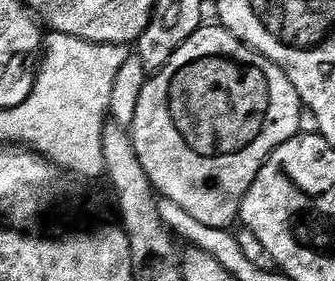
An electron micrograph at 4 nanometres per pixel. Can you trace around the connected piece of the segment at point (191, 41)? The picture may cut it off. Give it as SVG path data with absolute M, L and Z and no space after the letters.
M203 24L197 30L168 56L168 60L160 67L153 71L147 77L144 88L140 88L140 100L136 100L136 112L132 116L132 124L128 127L128 133L132 140L132 148L136 148L136 156L140 160L140 168L148 176L150 185L161 196L167 197L173 203L184 208L188 215L195 220L200 220L201 224L229 227L230 221L238 218L238 209L242 203L242 197L247 188L252 184L256 172L261 168L262 162L268 155L275 150L284 140L293 138L299 133L298 121L300 120L300 103L296 88L292 88L292 80L288 80L286 73L277 66L272 60L268 60L259 50L254 50L246 42L242 42L232 32L228 32L222 25Z

